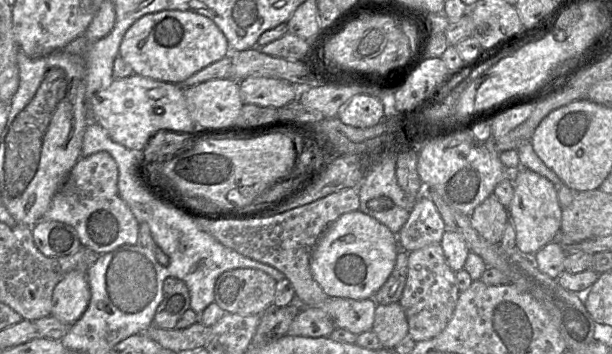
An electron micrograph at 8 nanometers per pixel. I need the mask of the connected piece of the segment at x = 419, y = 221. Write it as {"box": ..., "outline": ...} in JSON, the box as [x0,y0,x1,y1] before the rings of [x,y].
{"box":[398,194,445,252],"outline":[[[422,194],[416,202],[398,237],[401,250],[411,252],[431,244],[440,244],[445,223],[429,196]]]}

